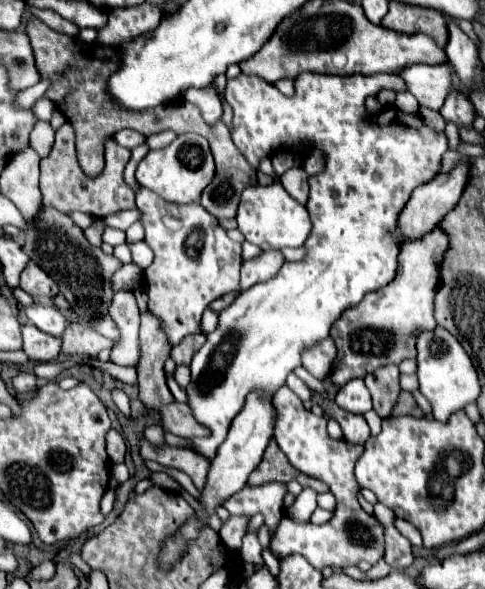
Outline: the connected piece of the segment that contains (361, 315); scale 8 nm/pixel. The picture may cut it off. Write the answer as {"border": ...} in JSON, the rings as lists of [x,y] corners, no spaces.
{"border":[[[436,226],[428,234],[416,240],[406,240],[402,244],[402,252],[398,258],[398,274],[396,278],[384,286],[378,292],[366,294],[364,302],[360,302],[354,308],[348,308],[332,326],[330,336],[340,348],[340,356],[334,362],[334,370],[328,376],[328,380],[336,386],[344,386],[352,378],[364,378],[372,370],[386,366],[386,364],[400,364],[406,358],[416,358],[416,334],[420,330],[434,330],[438,324],[434,320],[434,296],[440,286],[440,262],[444,260],[444,254],[448,252],[448,236]]]}

